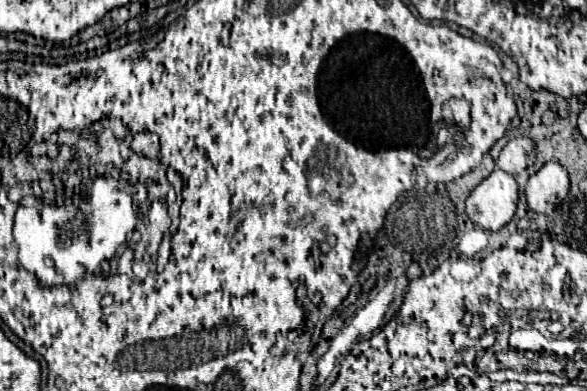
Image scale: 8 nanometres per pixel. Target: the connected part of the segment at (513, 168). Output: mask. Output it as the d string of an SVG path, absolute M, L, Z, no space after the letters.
M512 138L500 150L500 156L498 156L496 164L504 172L516 176L522 170L526 170L528 166L532 166L534 158L536 158L536 150L534 150L534 142L530 138Z

